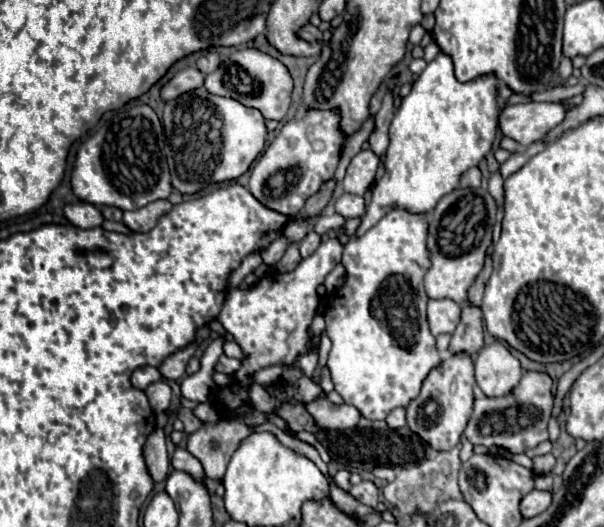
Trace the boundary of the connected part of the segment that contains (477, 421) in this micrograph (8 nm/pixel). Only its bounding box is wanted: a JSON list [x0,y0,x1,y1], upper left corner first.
[464,372,554,454]

